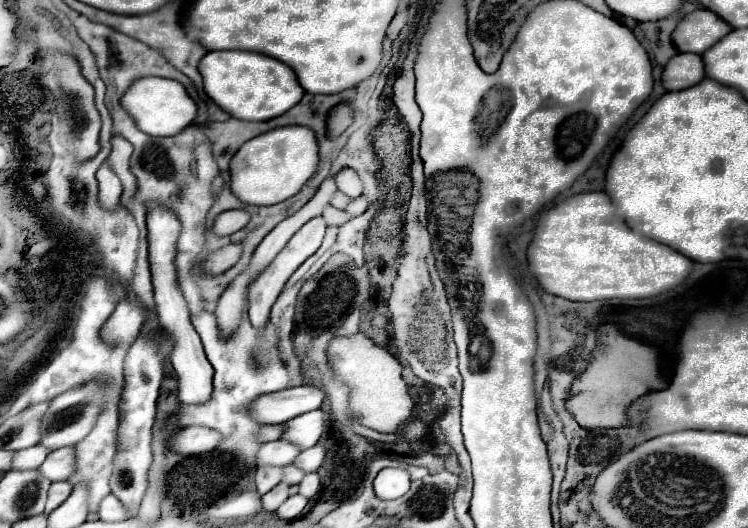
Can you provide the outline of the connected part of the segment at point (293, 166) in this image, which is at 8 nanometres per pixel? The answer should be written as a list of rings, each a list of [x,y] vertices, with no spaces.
[[[282,126],[274,128],[266,134],[260,134],[234,154],[230,162],[232,192],[246,204],[254,206],[270,206],[288,200],[298,194],[302,186],[316,174],[320,164],[318,142],[310,128],[306,126]]]

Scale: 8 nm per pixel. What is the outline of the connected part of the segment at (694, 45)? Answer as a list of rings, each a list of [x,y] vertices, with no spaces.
[[[696,10],[678,22],[672,40],[680,52],[704,54],[708,48],[720,42],[730,30],[732,28],[714,12]]]

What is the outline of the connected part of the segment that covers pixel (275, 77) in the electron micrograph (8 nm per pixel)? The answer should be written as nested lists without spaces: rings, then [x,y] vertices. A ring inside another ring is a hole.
[[[224,50],[224,52],[208,52],[204,60],[200,60],[200,74],[204,78],[206,94],[228,114],[240,120],[270,120],[282,116],[292,106],[296,106],[302,96],[304,88],[300,88],[296,74],[288,64],[258,54],[258,52],[244,52],[244,50]]]

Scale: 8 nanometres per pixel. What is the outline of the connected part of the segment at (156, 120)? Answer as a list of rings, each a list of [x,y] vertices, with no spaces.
[[[140,78],[128,88],[122,98],[122,106],[136,120],[138,128],[150,136],[176,136],[194,124],[198,116],[196,102],[186,94],[186,88],[176,80],[166,78]]]

